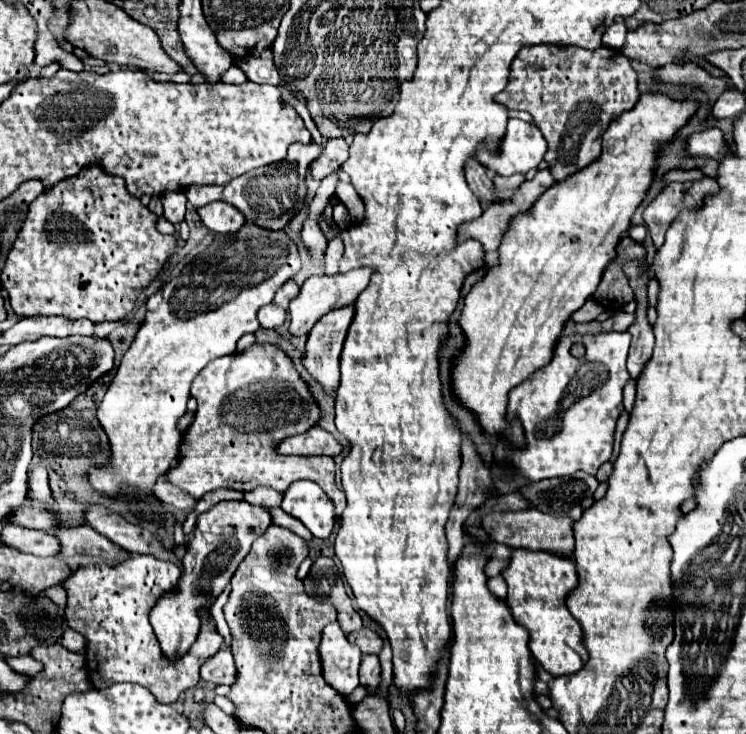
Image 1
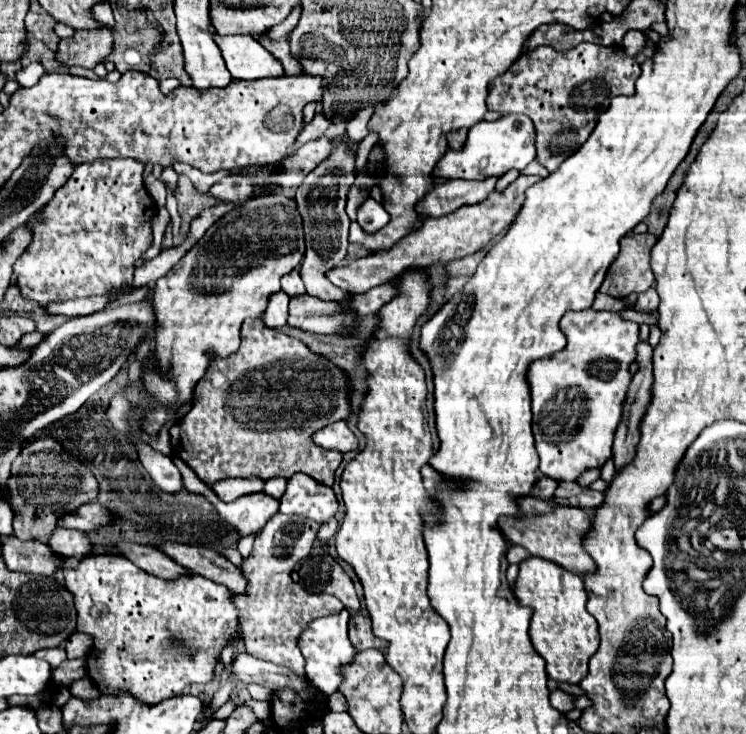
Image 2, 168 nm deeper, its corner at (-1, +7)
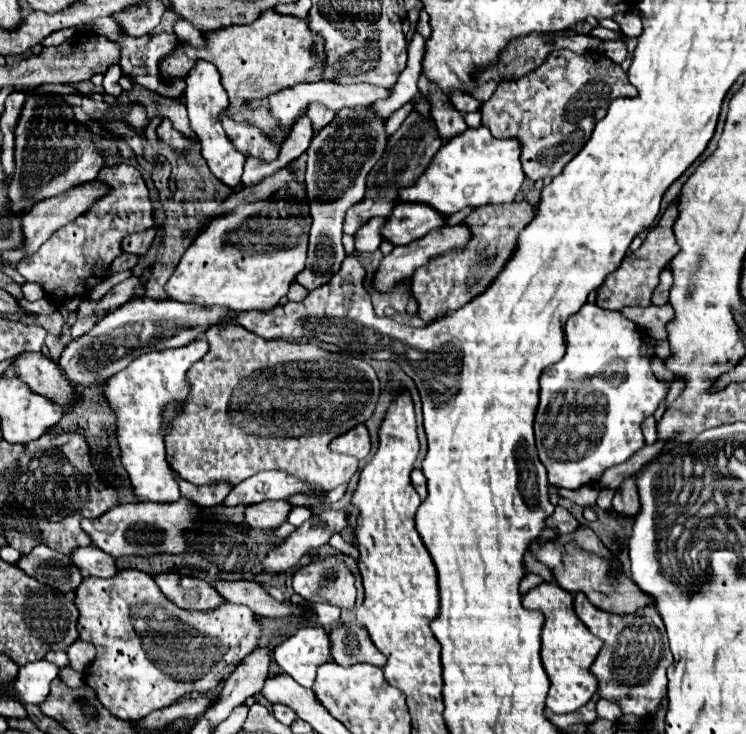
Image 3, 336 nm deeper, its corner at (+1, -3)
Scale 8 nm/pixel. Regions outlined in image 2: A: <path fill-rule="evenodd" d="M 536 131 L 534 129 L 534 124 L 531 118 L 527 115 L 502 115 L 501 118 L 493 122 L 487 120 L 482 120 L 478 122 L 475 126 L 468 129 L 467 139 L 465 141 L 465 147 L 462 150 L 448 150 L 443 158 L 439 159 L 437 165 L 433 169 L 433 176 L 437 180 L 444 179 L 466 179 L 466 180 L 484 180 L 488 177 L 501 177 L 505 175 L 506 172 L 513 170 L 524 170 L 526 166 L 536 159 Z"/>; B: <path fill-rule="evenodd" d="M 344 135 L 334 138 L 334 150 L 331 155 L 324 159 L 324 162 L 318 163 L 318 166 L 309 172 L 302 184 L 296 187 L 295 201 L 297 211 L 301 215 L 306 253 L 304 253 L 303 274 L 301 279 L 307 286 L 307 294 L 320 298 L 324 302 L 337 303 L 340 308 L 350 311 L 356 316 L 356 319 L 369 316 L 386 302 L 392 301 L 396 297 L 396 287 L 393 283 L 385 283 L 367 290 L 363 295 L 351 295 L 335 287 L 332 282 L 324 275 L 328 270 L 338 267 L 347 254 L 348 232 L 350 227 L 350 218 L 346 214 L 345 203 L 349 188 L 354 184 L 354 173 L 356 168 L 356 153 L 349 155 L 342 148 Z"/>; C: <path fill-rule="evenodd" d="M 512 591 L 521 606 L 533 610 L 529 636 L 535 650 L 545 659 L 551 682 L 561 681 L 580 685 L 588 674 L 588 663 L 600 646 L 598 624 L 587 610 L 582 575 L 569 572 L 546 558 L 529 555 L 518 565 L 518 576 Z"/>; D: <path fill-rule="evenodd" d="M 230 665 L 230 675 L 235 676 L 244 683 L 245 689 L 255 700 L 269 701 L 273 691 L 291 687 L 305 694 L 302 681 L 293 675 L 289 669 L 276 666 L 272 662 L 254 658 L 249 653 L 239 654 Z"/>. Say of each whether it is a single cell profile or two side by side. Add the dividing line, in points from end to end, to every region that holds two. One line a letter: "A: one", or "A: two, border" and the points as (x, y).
A: one
B: one
C: one
D: two, border (245, 687), (250, 682), (259, 683), (272, 692)

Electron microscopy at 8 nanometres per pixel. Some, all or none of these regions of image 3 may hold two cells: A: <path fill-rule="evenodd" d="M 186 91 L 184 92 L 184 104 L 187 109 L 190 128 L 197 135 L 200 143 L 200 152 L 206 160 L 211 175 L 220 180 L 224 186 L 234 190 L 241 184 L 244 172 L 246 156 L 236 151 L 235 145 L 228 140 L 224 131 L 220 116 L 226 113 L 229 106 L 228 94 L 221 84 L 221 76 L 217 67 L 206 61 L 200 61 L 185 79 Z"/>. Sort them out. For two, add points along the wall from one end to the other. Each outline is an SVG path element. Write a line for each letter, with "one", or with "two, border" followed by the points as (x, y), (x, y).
A: one

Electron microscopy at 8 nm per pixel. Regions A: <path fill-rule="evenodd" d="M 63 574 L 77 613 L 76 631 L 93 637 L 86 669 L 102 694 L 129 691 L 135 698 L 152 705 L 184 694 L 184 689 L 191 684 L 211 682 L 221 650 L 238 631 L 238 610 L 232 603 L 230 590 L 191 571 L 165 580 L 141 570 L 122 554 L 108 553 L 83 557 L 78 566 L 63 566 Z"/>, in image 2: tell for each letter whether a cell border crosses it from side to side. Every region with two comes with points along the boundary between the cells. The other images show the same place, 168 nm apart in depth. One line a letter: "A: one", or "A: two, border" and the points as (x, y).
A: one

